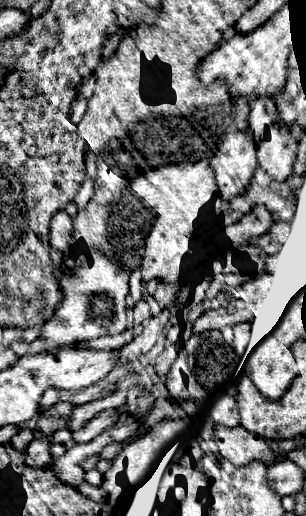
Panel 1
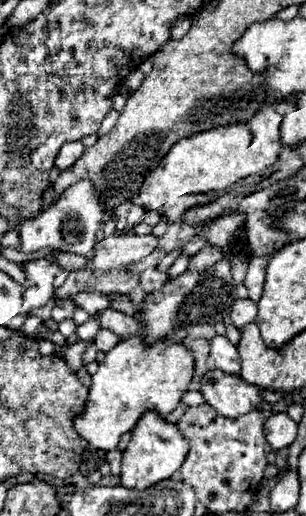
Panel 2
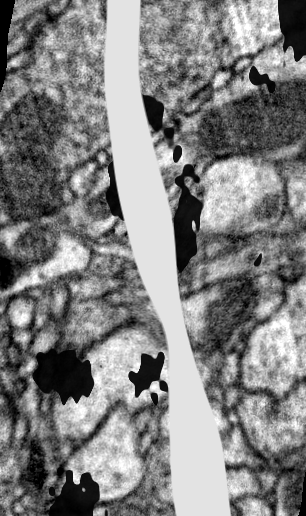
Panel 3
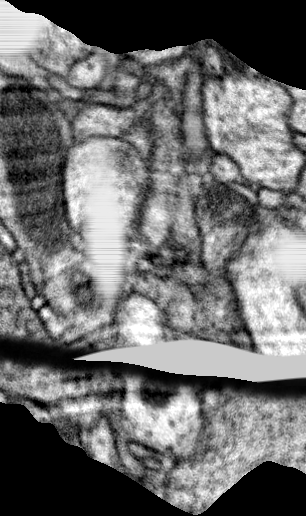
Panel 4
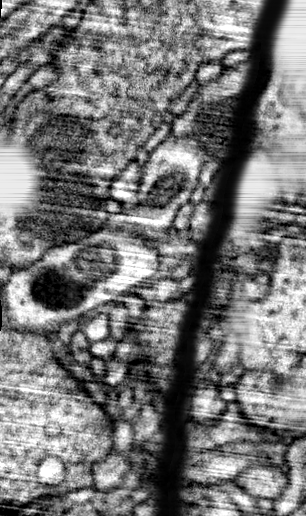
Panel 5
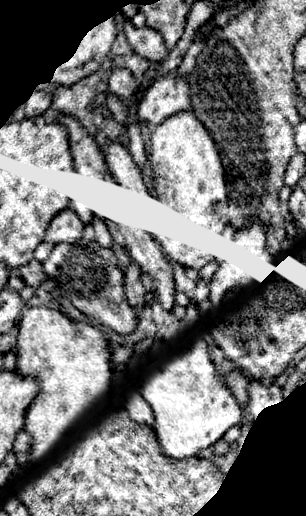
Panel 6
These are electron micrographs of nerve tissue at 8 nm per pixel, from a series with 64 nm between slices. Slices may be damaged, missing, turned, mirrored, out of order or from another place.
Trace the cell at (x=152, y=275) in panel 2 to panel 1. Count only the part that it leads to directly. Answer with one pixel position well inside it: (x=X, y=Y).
(x=166, y=360)

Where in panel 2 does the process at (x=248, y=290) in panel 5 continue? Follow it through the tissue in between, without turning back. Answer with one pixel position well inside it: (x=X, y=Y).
(x=254, y=281)

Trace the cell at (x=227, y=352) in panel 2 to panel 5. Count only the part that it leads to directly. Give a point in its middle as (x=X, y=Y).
(x=207, y=406)

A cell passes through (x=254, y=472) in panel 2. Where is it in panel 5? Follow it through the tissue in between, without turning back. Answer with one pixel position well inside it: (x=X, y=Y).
(x=222, y=515)

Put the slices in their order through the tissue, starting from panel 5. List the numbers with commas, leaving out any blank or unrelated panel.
5, 3, 4, 6, 1, 2

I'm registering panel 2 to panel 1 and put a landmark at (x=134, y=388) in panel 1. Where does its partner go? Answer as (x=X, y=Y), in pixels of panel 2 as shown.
(x=123, y=287)

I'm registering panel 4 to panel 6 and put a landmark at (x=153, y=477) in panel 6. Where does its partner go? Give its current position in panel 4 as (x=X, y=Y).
(x=228, y=469)

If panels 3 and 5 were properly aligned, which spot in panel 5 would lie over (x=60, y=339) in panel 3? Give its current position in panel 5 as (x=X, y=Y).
(x=146, y=347)

